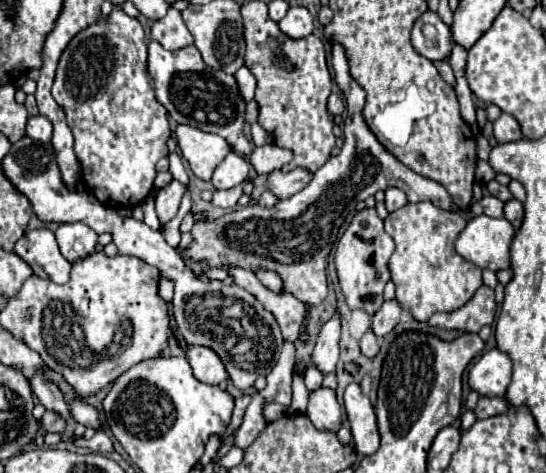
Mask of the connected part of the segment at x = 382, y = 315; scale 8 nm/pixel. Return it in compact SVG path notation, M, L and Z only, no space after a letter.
M384 302L382 308L372 316L372 332L376 334L376 338L384 338L386 334L390 334L394 330L394 326L400 322L400 314L402 308L398 308L398 302Z

